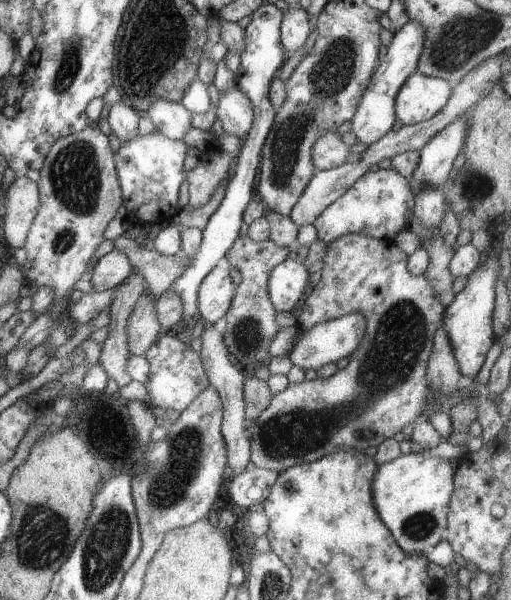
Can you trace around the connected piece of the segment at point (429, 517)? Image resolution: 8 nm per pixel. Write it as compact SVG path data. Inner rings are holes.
M415 452L377 466L371 479L371 499L381 523L391 531L405 553L425 553L445 536L449 497L453 489L453 465L448 460L423 457Z

